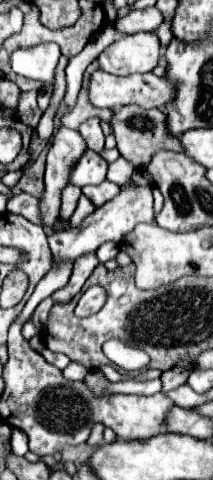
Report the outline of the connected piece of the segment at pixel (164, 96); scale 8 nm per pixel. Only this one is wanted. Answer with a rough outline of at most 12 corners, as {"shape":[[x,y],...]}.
{"shape":[[96,70],[90,102],[118,110],[126,104],[162,108],[176,84],[152,72],[112,76]]}

